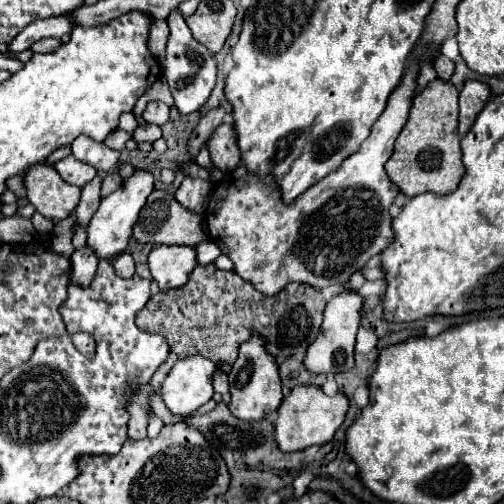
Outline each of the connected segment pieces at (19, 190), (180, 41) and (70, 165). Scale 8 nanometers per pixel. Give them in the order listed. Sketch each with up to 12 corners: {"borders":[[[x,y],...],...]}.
{"borders":[[[22,174],[8,178],[6,188],[18,198],[26,196]],[[178,10],[162,72],[176,108],[192,114],[214,88],[216,62]],[[74,156],[54,168],[64,182],[84,188],[96,176],[90,164]]]}

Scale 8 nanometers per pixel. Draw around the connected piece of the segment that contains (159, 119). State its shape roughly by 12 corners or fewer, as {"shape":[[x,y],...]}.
{"shape":[[148,102],[142,114],[148,124],[162,126],[168,120],[166,104]]}

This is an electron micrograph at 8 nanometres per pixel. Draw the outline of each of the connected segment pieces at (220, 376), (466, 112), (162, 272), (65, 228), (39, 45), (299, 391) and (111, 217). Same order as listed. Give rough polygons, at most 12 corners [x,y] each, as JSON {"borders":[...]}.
{"borders":[[[216,372],[214,390],[230,400],[230,382],[224,372]],[[468,80],[460,92],[460,138],[490,98],[484,82]],[[156,246],[148,256],[162,290],[180,288],[198,266],[192,246]],[[76,210],[56,222],[52,248],[70,258]],[[44,38],[32,46],[32,52],[48,54],[60,46],[58,38]],[[292,388],[278,408],[276,442],[296,452],[334,438],[344,392]],[[136,170],[102,198],[86,244],[98,260],[128,248],[132,226],[154,190]]]}

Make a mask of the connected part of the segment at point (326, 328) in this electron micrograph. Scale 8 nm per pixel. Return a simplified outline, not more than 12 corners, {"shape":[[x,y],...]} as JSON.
{"shape":[[342,290],[324,310],[304,364],[338,374],[354,366],[364,298]]}

